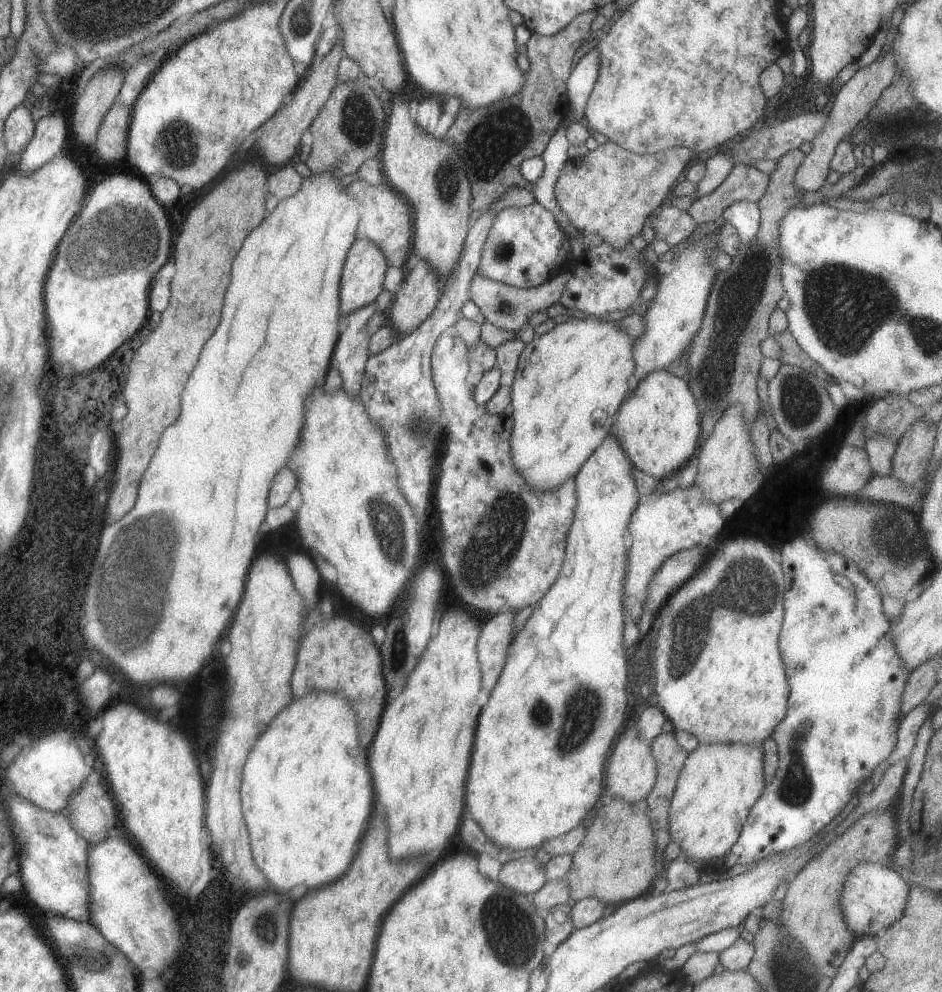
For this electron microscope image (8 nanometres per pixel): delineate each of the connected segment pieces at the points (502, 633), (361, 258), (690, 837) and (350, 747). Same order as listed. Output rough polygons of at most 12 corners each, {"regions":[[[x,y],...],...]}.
{"regions":[[[506,611],[485,621],[477,653],[482,686],[492,690],[514,635]],[[368,239],[350,247],[340,281],[346,316],[384,290],[389,264]],[[760,743],[690,751],[671,840],[700,867],[738,840],[765,785]],[[314,691],[242,771],[256,866],[338,880],[374,812],[350,701]]]}

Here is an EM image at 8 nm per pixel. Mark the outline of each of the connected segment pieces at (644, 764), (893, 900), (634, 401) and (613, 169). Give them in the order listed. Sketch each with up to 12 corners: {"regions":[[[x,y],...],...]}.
{"regions":[[[623,731],[608,760],[606,793],[649,799],[658,776],[651,746]],[[864,861],[840,897],[856,937],[903,917],[909,885],[892,866]],[[651,372],[611,432],[634,467],[661,480],[692,458],[696,395]],[[607,141],[555,184],[578,232],[615,249],[642,232],[693,149]]]}

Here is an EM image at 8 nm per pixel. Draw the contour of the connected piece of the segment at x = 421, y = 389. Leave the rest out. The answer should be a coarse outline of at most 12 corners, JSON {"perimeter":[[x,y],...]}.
{"perimeter":[[495,216],[469,228],[433,313],[368,357],[359,390],[399,491],[432,510],[443,412],[431,371]]}

